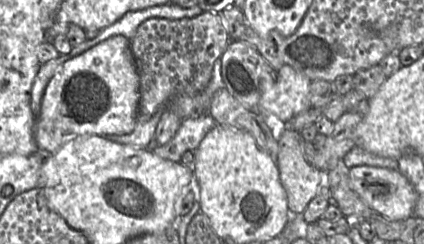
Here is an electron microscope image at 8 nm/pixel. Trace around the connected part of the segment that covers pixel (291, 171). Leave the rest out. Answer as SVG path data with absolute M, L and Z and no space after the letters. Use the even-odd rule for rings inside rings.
M286 128L278 139L278 146L275 161L287 195L288 210L303 213L317 193L319 170L305 160L300 146L300 132Z

